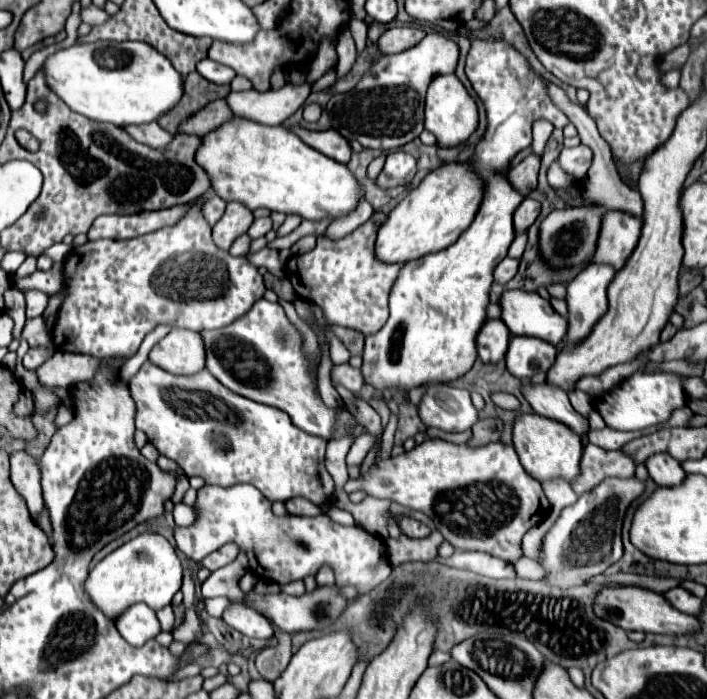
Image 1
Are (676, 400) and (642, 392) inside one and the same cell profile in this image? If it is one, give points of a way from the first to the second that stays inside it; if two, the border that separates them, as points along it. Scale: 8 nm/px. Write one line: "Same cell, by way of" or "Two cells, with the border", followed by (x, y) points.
Same cell, by way of (650, 396)

